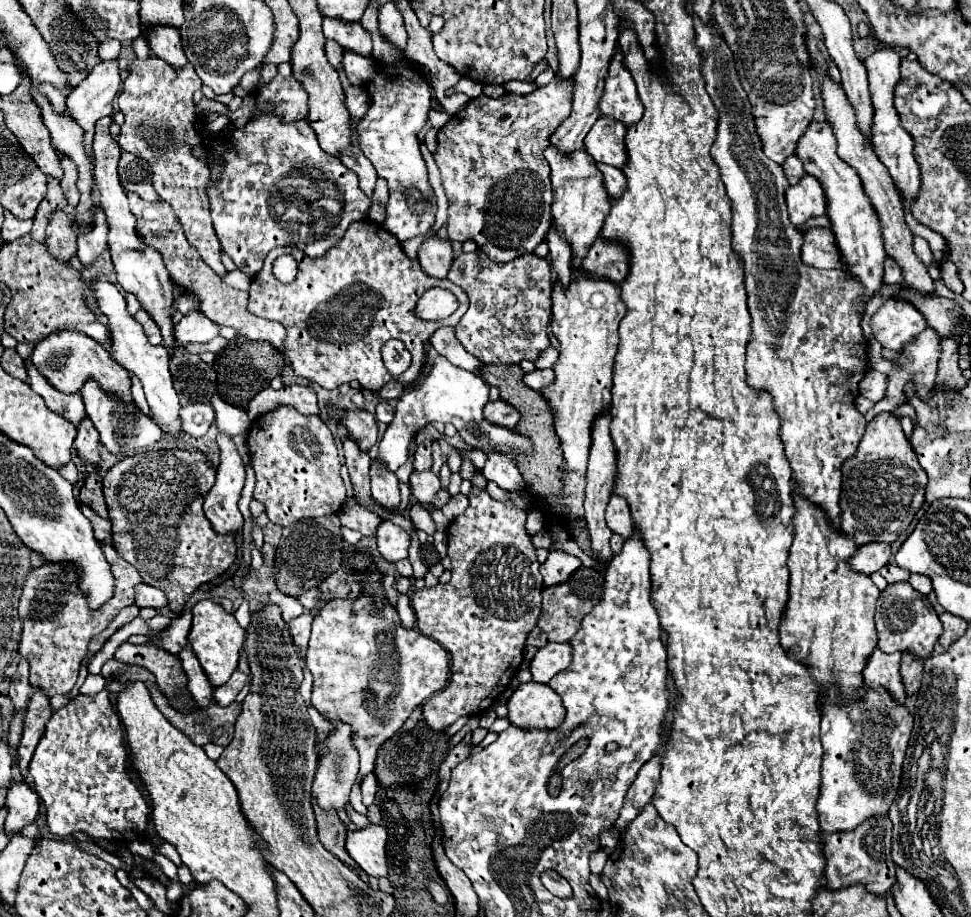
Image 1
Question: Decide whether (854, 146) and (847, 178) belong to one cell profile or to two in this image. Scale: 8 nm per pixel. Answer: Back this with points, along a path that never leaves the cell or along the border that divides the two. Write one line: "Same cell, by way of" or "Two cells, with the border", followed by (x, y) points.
Two cells, with the border (831, 125), (837, 140), (837, 153), (860, 176), (864, 192), (868, 196), (869, 201), (872, 201), (873, 209)

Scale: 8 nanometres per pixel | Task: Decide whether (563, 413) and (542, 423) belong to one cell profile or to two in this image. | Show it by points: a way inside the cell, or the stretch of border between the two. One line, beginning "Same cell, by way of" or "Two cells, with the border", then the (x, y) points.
Two cells, with the border (562, 474), (565, 460), (560, 446), (560, 439), (554, 430), (554, 415), (551, 413), (548, 401), (541, 397), (540, 393)

